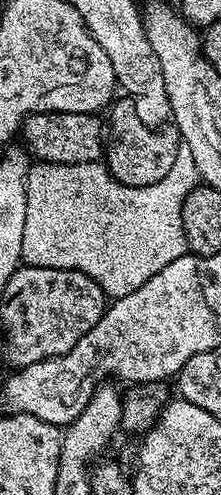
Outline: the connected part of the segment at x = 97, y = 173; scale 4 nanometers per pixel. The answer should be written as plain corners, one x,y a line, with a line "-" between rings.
180,147
174,166
162,182
154,186
131,188
120,184
108,172
107,163
45,164
33,163
28,172
26,186
26,230
22,230
22,254
24,264
43,268
65,268
81,272
104,291
105,297
125,296
145,284
162,266
170,266
185,255
182,210
186,196
201,183
198,166
194,166
194,154

